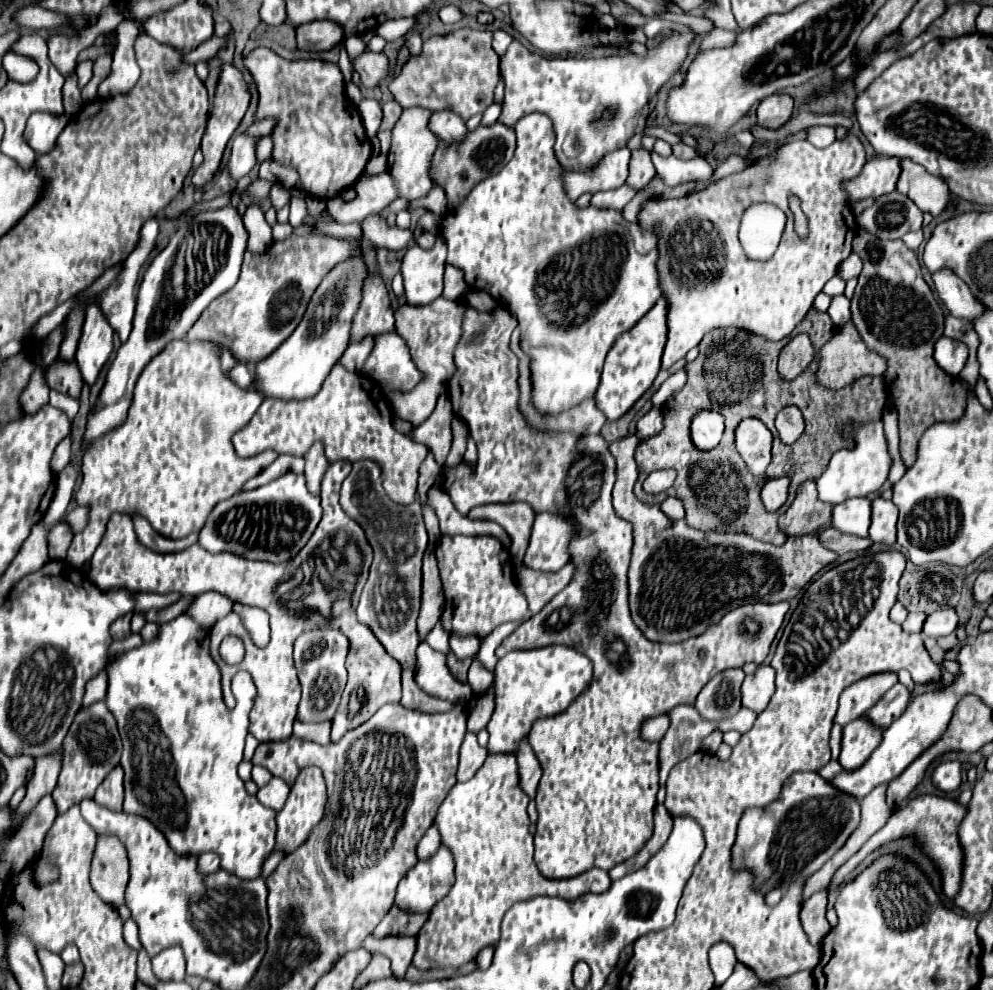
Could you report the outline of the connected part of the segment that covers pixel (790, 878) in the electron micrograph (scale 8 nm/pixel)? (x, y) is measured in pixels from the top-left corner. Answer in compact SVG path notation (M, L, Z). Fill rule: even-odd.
M794 773L786 779L776 803L744 811L738 823L736 843L732 847L732 871L748 871L754 879L752 887L766 895L768 891L792 885L802 877L802 853L804 879L814 875L840 847L844 847L858 823L858 799L836 791L836 787L818 773Z

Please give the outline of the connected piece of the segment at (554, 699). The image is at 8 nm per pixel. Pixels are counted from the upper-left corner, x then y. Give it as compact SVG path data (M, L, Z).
M548 645L530 651L512 651L502 657L494 669L496 709L488 723L492 753L514 753L518 741L528 735L532 723L540 717L564 711L590 683L592 663L580 651L566 645Z

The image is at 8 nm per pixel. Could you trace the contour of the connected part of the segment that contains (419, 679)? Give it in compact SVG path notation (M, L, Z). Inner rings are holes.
M420 643L418 647L416 683L428 695L444 701L468 703L474 696L468 683L461 683L450 675L446 667L446 655L434 651L428 643Z

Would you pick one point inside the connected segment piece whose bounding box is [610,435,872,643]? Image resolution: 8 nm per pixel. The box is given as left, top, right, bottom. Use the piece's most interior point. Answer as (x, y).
(681, 580)

